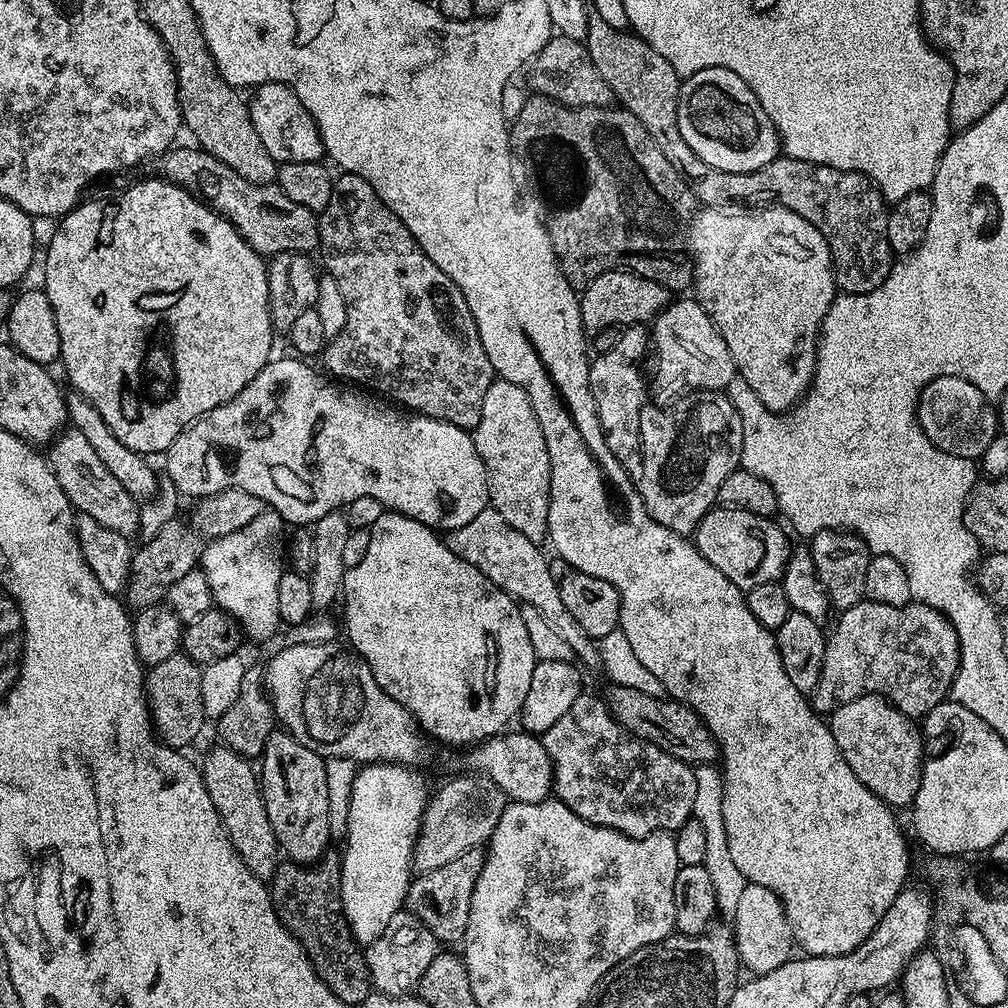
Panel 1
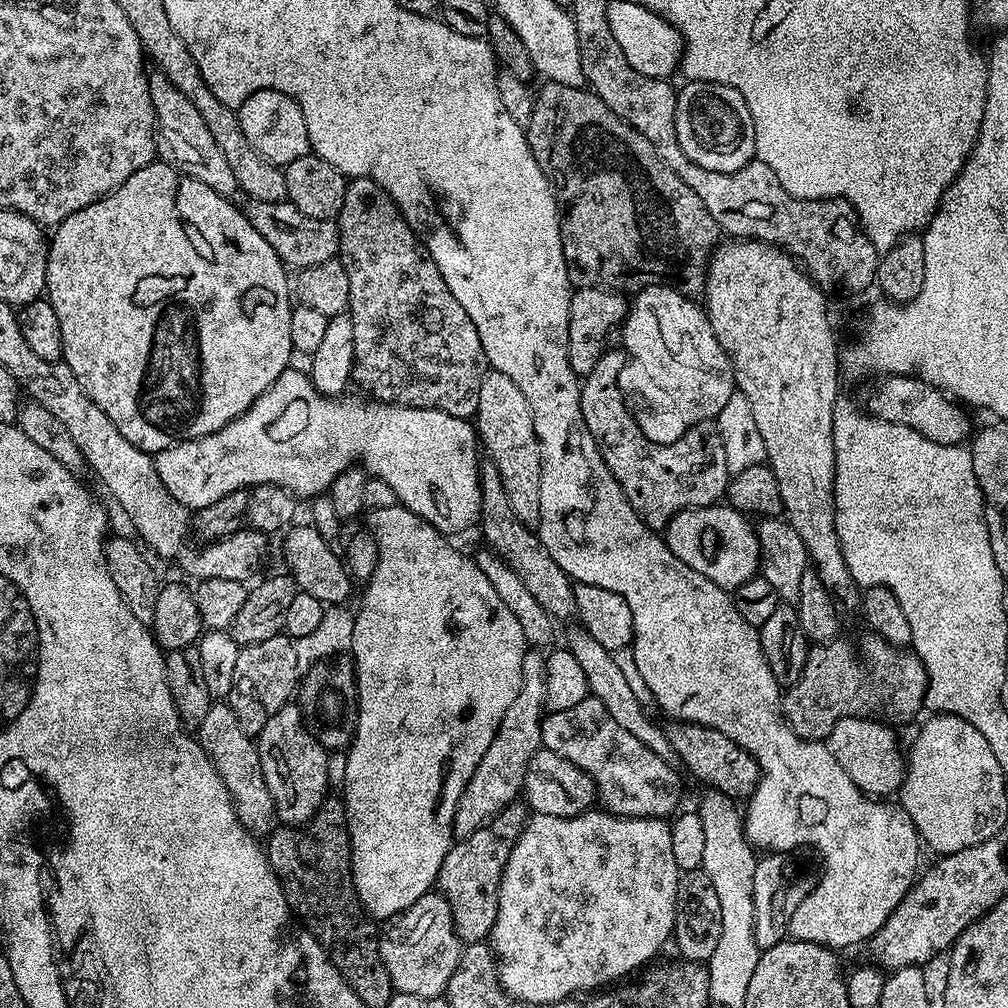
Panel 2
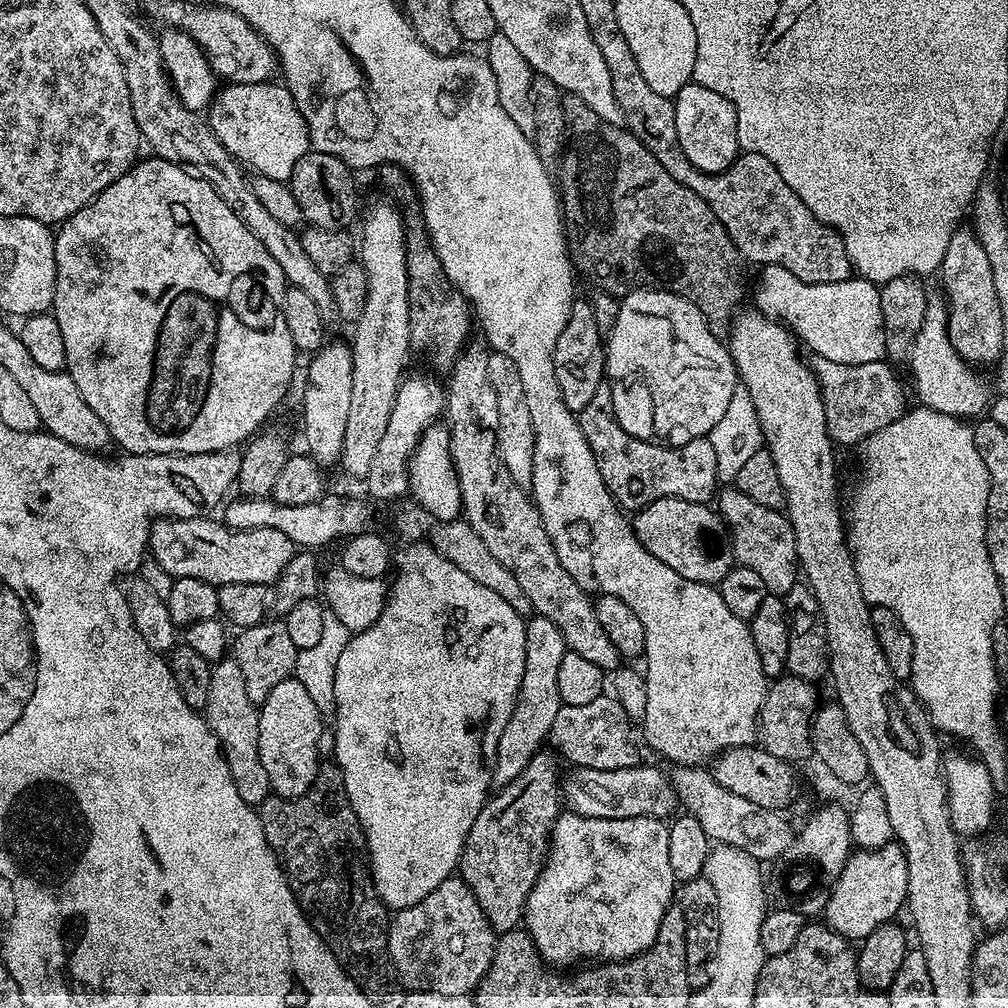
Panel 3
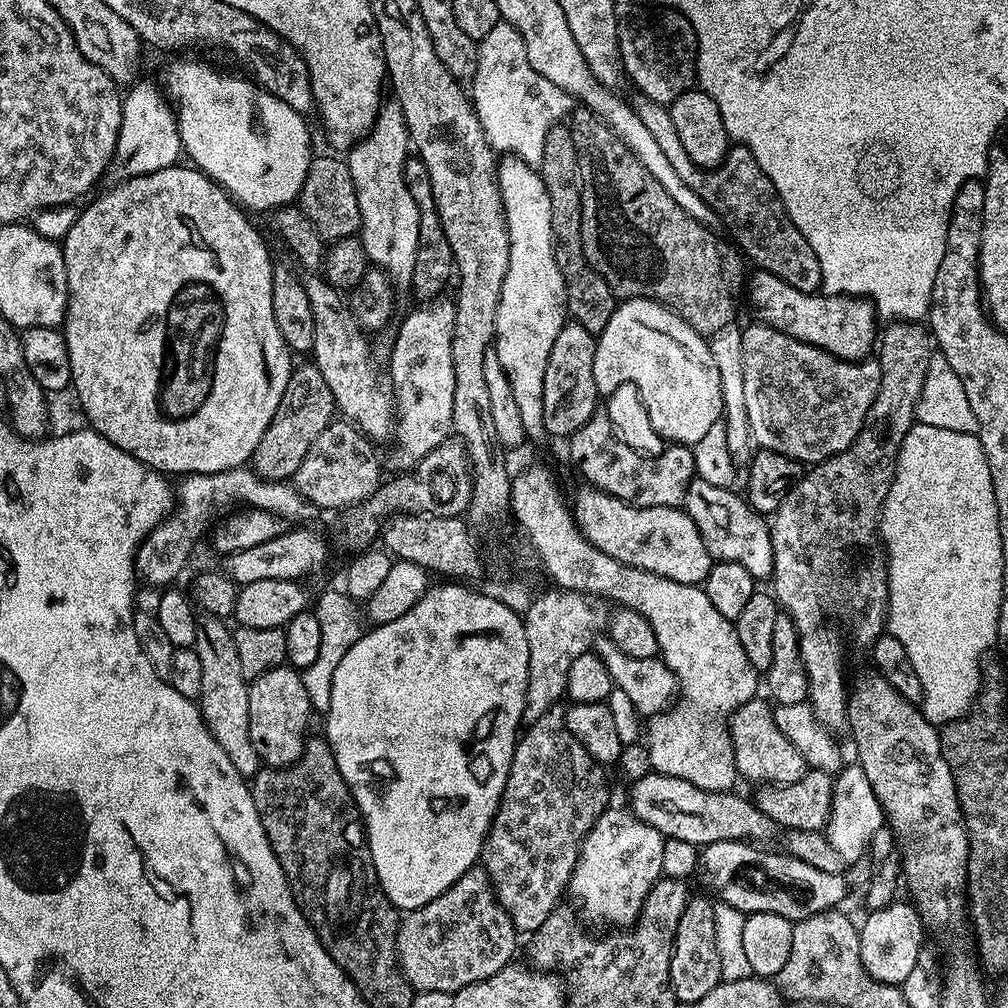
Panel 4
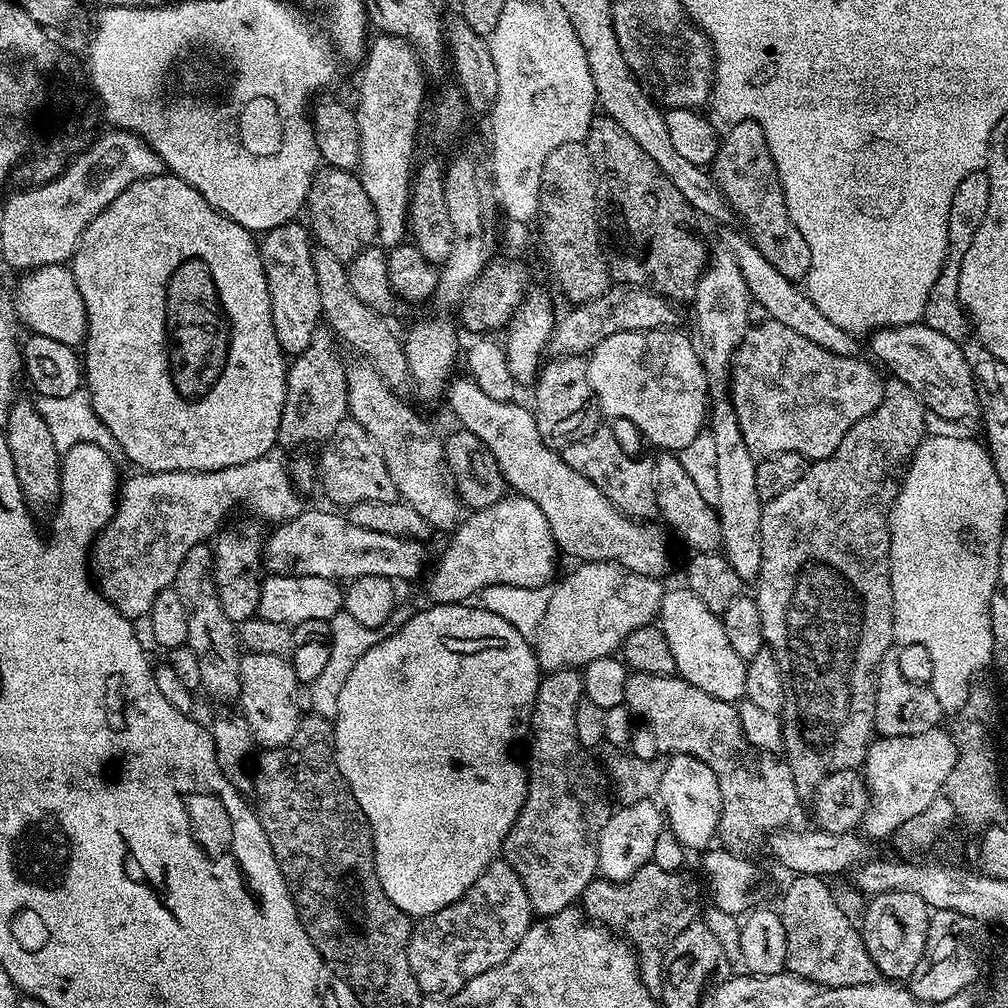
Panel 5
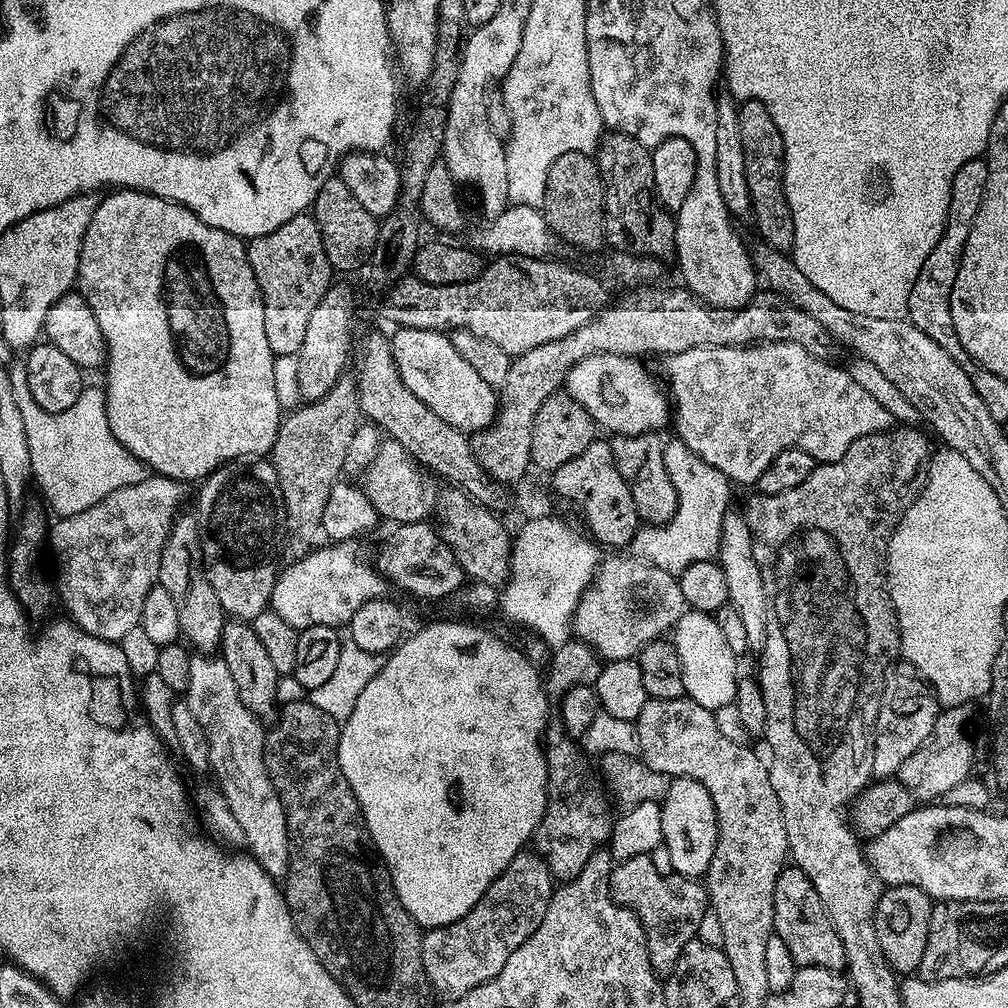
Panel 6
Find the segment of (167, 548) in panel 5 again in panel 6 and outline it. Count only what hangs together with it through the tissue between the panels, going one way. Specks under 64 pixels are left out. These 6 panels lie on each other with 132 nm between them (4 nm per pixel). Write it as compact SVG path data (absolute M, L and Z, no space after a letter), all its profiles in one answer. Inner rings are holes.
M151 475L138 484L120 488L80 514L57 519L49 531L49 549L55 569L58 568L56 589L69 619L84 632L117 643L139 627L146 596L157 587L160 579L161 556L166 538L175 524L187 488L181 481L167 476Z

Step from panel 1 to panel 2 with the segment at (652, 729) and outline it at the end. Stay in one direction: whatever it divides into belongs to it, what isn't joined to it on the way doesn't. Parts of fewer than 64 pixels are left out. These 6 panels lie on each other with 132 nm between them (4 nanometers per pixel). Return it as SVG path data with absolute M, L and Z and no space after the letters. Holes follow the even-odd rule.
M668 722L663 725L666 738L672 747L672 755L688 767L688 772L696 780L708 784L709 789L721 792L733 802L747 801L760 781L758 762L734 738L726 738L718 730L705 724L689 724L687 722Z

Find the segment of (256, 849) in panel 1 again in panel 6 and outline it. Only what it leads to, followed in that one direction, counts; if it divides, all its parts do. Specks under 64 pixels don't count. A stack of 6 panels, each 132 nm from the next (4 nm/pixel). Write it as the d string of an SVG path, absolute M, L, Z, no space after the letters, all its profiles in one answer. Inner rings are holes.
M181 515L170 530L165 548L162 550L158 584L166 590L166 594L170 594L170 598L174 598L174 607L178 610L178 622L183 639L197 653L212 654L219 649L226 615L222 602L218 602L218 594L214 594L214 586L210 586L204 573L202 532L200 536L202 524L195 515L193 516Z

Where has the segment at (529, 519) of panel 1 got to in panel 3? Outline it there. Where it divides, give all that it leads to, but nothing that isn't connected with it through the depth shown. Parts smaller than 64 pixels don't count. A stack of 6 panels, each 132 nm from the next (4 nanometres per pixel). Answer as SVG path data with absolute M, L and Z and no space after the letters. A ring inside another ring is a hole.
M492 352L486 362L486 374L498 398L498 426L496 429L496 453L500 461L510 470L510 478L519 488L528 490L532 486L534 472L534 428L530 422L530 408L526 406L526 394L522 390L522 378L518 378L518 366L514 366L506 354Z

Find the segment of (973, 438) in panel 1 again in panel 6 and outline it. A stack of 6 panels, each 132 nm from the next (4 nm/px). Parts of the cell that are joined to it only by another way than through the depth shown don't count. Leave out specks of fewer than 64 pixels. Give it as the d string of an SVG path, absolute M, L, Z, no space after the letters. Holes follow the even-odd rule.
M789 340L742 348L695 348L663 357L664 376L668 379L666 388L670 393L670 420L673 425L676 423L675 435L690 446L698 458L710 462L714 470L722 470L733 485L752 486L782 450L801 448L819 463L829 464L842 458L858 438L889 431L894 424L890 413L850 378L847 367L827 364L822 357Z

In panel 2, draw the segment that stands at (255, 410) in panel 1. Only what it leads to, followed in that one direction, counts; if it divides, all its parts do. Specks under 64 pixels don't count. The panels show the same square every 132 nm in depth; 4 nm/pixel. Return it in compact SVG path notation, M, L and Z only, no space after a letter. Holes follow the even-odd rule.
M289 370L283 372L243 414L231 420L226 426L222 426L222 430L218 430L214 434L199 436L193 440L181 440L179 444L171 444L166 450L155 453L154 459L158 470L158 478L162 478L162 486L166 486L166 490L170 490L170 494L174 494L174 498L178 498L180 504L186 505L189 510L195 510L218 502L218 498L226 498L226 494L248 490L257 484L273 484L279 488L285 488L287 492L291 492L297 498L303 498L303 496L313 498L327 493L331 489L334 480L338 478L338 474L342 474L346 469L361 464L369 477L386 482L386 486L390 486L390 490L394 490L399 503L403 504L405 508L409 508L414 514L418 514L418 518L430 522L430 526L434 526L439 532L445 534L464 532L471 524L473 527L477 523L480 515L480 497L482 495L480 490L481 461L479 459L476 460L478 437L469 421L462 418L454 418L454 414L446 414L442 410L407 408L401 404L386 404L383 402L371 402L372 404L364 405L360 400L344 399L329 398L321 395L319 390L312 384L307 371L295 372L295 370Z

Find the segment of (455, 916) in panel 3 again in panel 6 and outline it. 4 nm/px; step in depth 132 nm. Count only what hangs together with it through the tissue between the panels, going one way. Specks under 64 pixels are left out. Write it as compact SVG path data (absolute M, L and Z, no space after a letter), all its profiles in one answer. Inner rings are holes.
M535 850L520 852L508 869L478 898L474 910L458 922L441 928L429 928L420 937L422 970L430 982L435 999L443 1002L470 994L474 986L490 982L506 966L506 958L538 930L538 922L546 918L546 906L554 891L554 877L548 864Z

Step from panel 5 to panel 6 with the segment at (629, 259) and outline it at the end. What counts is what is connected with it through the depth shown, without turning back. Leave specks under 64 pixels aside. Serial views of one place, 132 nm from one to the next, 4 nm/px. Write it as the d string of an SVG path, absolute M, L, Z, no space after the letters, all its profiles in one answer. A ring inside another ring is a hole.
M609 131L598 149L604 173L604 234L616 252L653 258L671 257L676 251L676 221L673 213L660 207L654 195L654 162L646 147L621 132Z

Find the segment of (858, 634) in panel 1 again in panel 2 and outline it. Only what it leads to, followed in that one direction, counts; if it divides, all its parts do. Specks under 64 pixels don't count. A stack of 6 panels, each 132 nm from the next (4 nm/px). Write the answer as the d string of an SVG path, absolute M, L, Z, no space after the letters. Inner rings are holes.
M868 634L860 644L860 653L856 653L842 639L809 647L806 666L798 682L787 685L782 707L794 734L804 740L827 741L830 730L834 730L839 720L859 716L865 711L863 708L881 712L876 714L893 725L908 724L920 711L925 711L928 675L915 652L896 648L881 636Z

